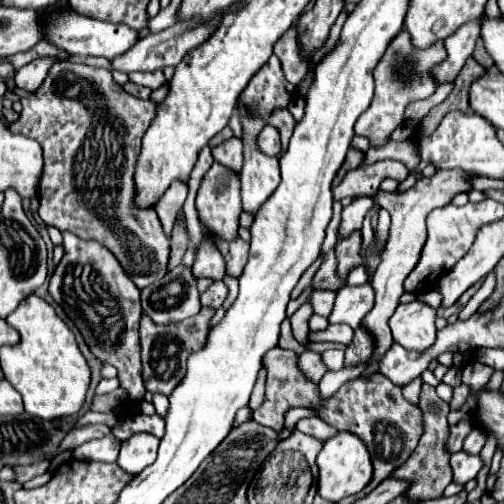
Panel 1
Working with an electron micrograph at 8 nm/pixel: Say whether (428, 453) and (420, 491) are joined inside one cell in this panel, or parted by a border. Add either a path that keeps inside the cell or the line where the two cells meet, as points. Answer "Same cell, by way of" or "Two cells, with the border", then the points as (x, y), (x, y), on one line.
Same cell, by way of (426, 472)

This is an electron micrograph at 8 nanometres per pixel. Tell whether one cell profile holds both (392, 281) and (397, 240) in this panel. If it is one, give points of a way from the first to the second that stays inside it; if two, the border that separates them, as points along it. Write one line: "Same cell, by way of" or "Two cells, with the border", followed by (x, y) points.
Same cell, by way of (393, 261)

